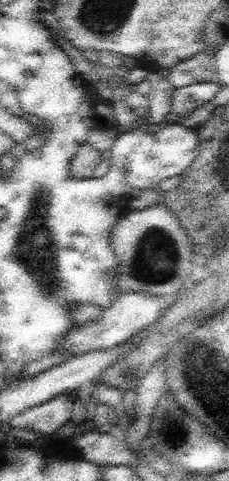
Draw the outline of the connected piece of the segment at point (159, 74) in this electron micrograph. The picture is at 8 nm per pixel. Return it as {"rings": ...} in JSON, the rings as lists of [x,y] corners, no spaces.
{"rings":[[[170,69],[157,70],[147,76],[153,86],[153,92],[148,96],[151,124],[165,125],[166,116],[172,112],[171,101],[176,89],[169,76]]]}

